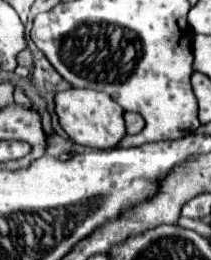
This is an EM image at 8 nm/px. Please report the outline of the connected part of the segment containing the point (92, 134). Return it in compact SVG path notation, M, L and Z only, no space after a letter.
M70 87L66 91L56 93L54 103L56 103L54 111L58 115L62 129L78 145L86 145L86 147L94 147L94 149L112 149L126 135L124 119L122 119L124 109L110 95L104 95L100 91Z

